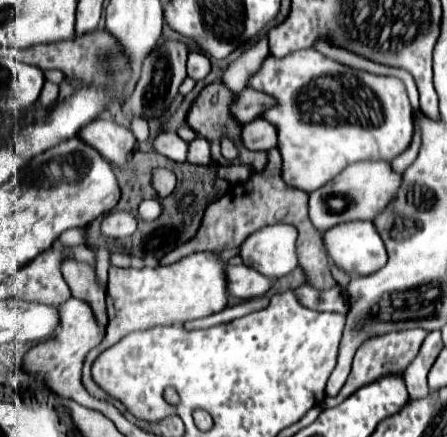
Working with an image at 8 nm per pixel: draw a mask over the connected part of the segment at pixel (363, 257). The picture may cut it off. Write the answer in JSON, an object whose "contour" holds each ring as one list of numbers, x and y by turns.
{"contour":[[355,220,349,224,337,224,337,226,329,228,323,234,323,248,325,248,327,256,347,274,367,276,367,274,373,274,379,268,383,268,387,262,387,252,385,252,383,240,377,234,373,222,367,222,367,220]]}

